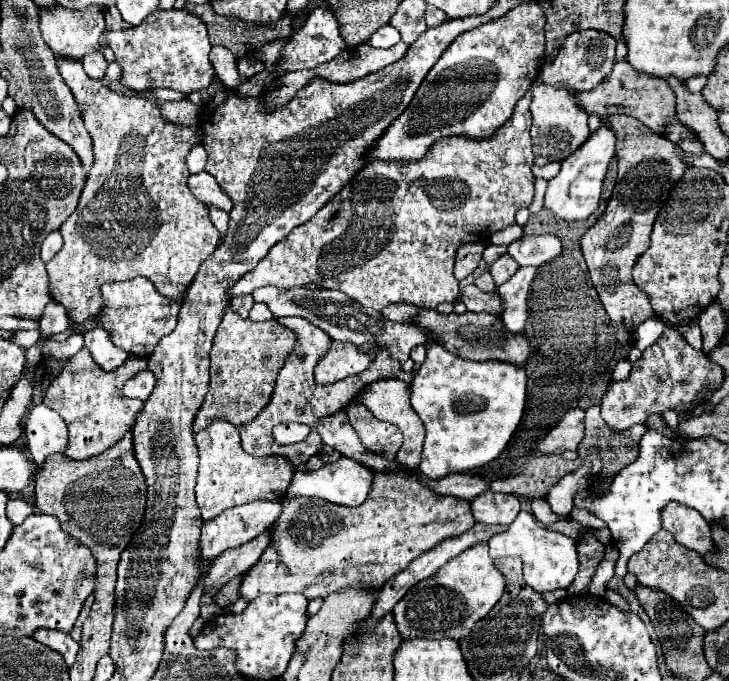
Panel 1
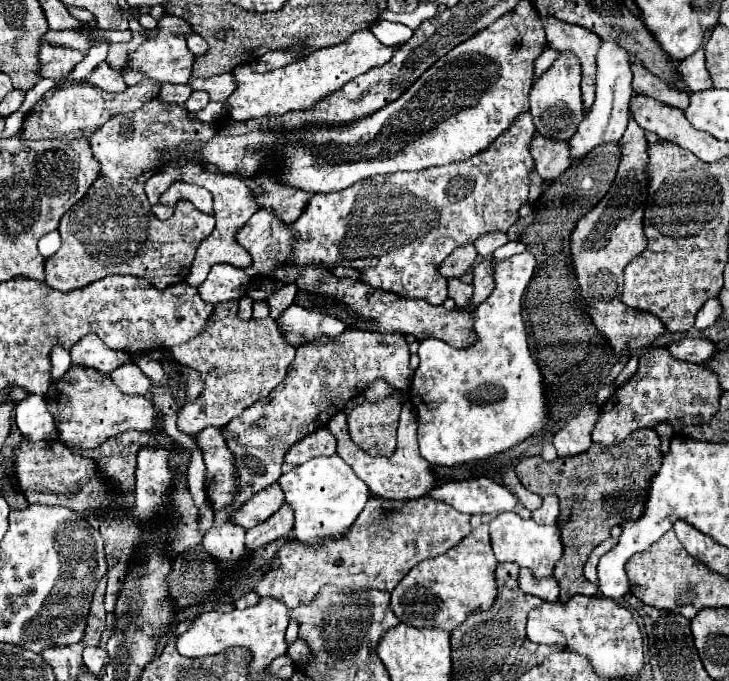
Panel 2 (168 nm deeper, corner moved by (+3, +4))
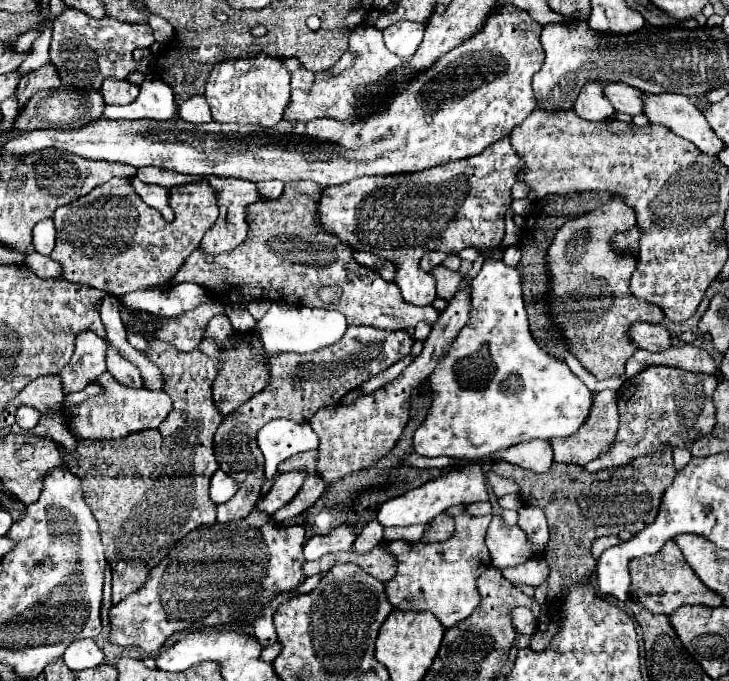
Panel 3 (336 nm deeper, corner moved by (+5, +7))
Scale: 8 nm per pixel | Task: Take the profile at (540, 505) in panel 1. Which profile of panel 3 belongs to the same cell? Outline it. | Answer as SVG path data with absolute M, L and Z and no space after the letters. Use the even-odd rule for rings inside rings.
M487 472L485 476L487 476L487 484L489 484L491 492L497 498L501 498L505 494L515 494L517 492L517 488L515 488L515 484L511 484L511 480L503 480L501 476L495 476L495 472Z

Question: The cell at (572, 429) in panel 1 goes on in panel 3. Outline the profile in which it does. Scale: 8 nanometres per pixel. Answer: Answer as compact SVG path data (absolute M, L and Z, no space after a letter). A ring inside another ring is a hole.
M603 390L595 394L591 416L587 418L587 424L583 424L583 430L575 432L575 436L569 436L567 440L555 438L551 442L553 452L555 452L555 462L565 462L565 464L579 464L585 466L591 460L597 460L599 456L611 452L611 446L615 442L615 434L619 428L619 412L617 412L617 392L615 390Z

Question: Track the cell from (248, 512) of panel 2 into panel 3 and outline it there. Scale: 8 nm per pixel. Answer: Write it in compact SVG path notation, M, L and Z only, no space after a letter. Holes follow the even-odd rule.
M303 468L275 476L273 488L269 490L269 494L265 498L261 498L257 502L257 508L263 508L263 512L271 512L271 514L277 512L279 508L283 508L287 502L291 502L295 498L295 494L301 490L307 476L309 476L309 472Z

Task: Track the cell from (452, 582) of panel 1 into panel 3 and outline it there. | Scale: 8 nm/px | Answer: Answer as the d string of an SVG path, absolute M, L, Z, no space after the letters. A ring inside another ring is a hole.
M459 514L455 516L453 536L443 542L379 542L385 552L397 558L397 572L385 584L389 602L401 610L429 610L445 628L451 628L457 622L465 620L479 606L479 592L475 582L481 576L481 572L485 572L491 566L489 552L485 546L485 532L491 524L491 518L491 514Z

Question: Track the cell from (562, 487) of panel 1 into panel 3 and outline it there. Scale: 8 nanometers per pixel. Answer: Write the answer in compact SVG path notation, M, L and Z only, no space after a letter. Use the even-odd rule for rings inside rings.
M521 508L517 524L519 528L523 528L527 540L533 544L535 554L543 554L549 542L549 530L541 508Z

